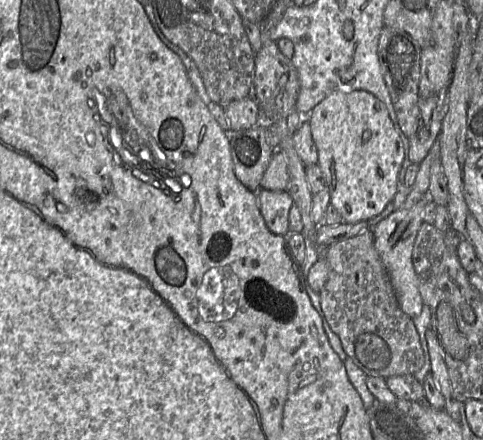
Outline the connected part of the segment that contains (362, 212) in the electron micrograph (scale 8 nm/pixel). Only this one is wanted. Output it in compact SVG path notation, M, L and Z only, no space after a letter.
M366 90L335 91L318 103L307 116L311 128L313 141L318 151L318 162L323 172L330 192L330 204L339 212L344 223L354 224L361 221L368 221L383 212L386 206L394 199L399 190L398 175L403 164L404 146L400 135L394 128L386 105L375 95Z

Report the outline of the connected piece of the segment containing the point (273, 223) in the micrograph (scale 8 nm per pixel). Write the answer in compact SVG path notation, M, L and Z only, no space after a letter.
M260 188L257 192L258 207L267 228L275 234L287 238L288 215L294 204L292 196L287 191L273 191Z

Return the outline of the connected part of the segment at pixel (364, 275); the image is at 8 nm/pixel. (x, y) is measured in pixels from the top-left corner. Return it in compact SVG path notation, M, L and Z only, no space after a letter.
M372 229L330 245L325 259L328 279L319 293L320 305L347 356L367 376L386 379L419 371L424 364L420 337L413 319L399 306L388 273L374 246Z

